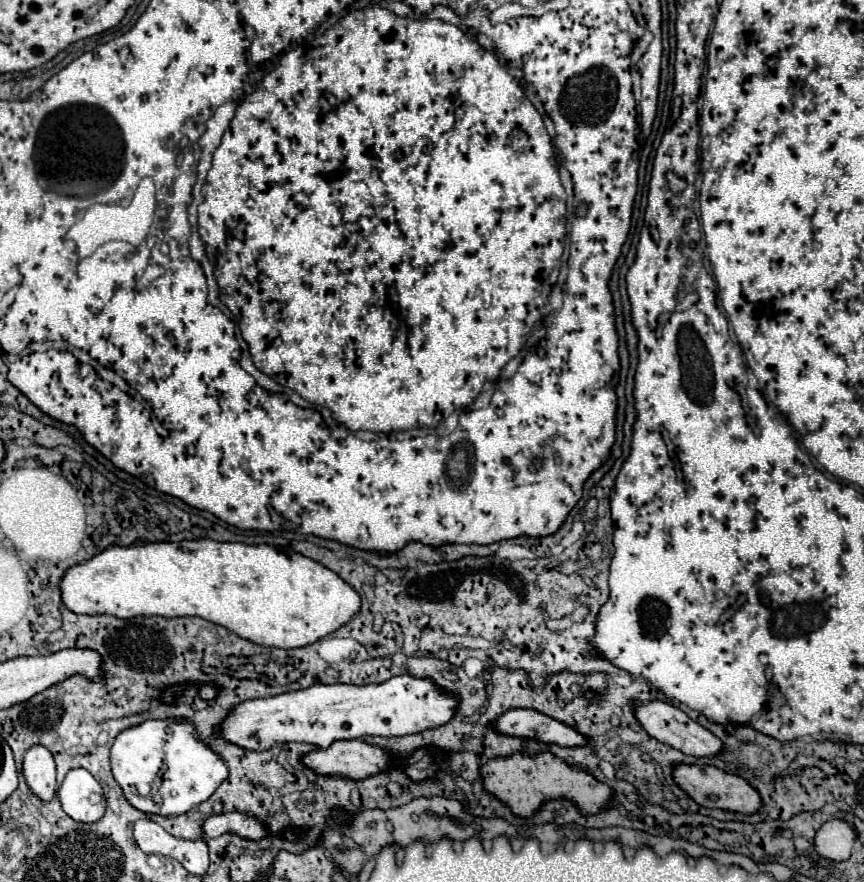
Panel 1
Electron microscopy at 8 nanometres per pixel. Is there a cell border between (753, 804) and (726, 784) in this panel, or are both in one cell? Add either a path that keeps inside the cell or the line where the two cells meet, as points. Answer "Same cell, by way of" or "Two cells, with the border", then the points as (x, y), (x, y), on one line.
Same cell, by way of (741, 792)

